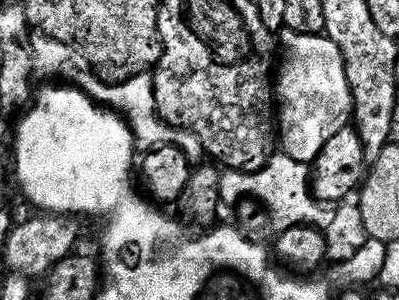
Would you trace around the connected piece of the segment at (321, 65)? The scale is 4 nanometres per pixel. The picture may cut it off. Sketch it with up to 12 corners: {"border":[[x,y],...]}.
{"border":[[284,29],[278,145],[311,166],[353,120],[327,35]]}

